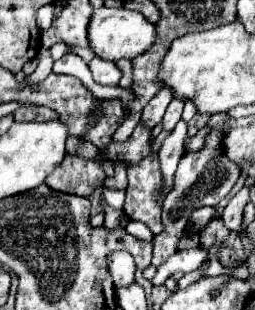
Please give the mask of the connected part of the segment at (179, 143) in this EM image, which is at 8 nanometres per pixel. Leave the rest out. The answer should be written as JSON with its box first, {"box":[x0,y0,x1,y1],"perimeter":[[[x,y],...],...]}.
{"box":[159,120,187,192],"perimeter":[[[181,120],[175,126],[175,130],[165,138],[159,150],[161,172],[165,172],[165,192],[169,190],[169,184],[173,184],[173,172],[177,170],[177,164],[185,152],[185,138],[187,138],[187,122]]]}

